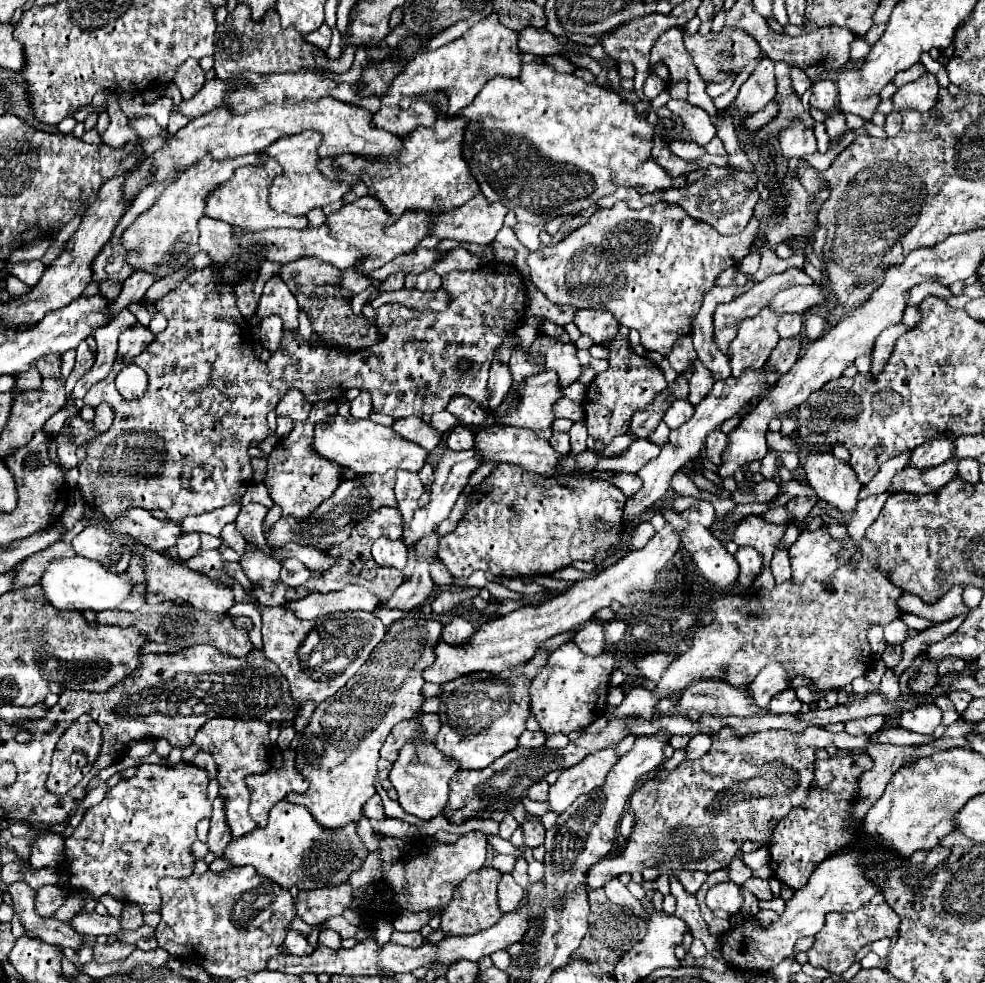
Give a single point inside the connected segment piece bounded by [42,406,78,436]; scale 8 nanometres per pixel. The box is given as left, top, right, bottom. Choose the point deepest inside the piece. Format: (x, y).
(53, 425)

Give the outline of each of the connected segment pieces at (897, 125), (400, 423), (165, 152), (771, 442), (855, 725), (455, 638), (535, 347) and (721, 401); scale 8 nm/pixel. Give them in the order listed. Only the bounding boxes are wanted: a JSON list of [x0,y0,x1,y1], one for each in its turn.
[[883,111,901,137],[391,417,443,451],[123,97,403,197],[767,431,799,453],[845,715,885,735],[443,617,477,645],[527,335,581,387],[623,371,779,525]]

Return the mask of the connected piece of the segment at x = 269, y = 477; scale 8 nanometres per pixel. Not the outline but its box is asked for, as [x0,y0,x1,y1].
[263,401,341,521]

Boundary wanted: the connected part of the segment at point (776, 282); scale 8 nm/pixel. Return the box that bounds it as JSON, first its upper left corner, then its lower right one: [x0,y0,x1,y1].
[713,269,813,353]

